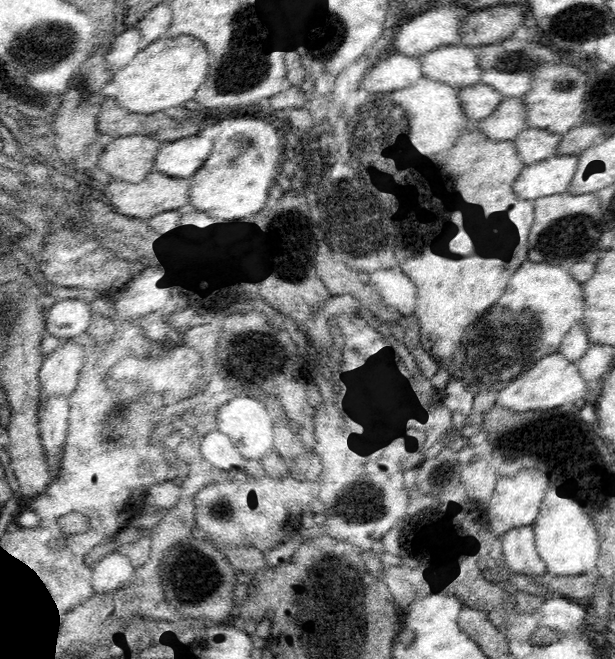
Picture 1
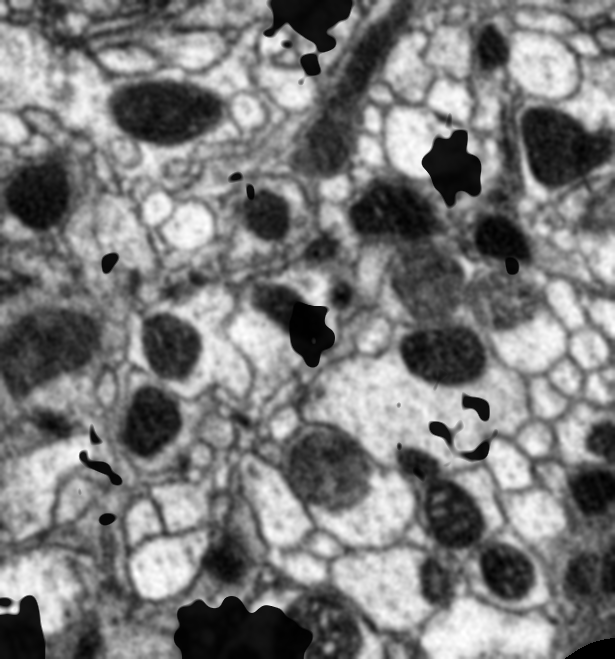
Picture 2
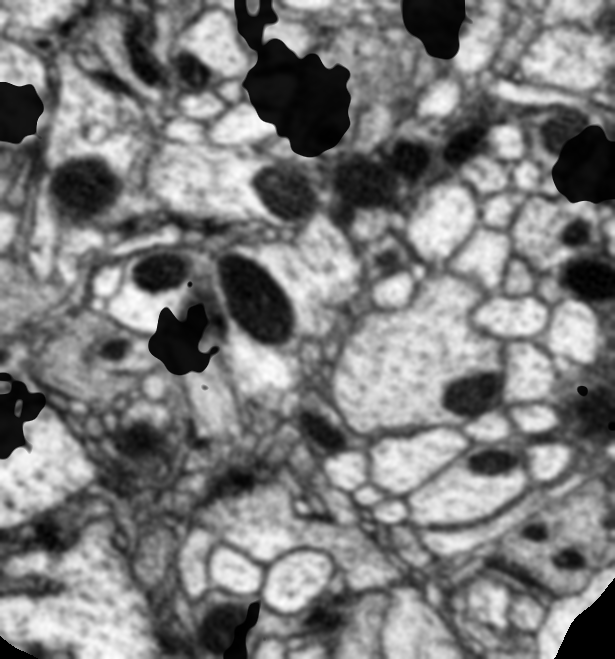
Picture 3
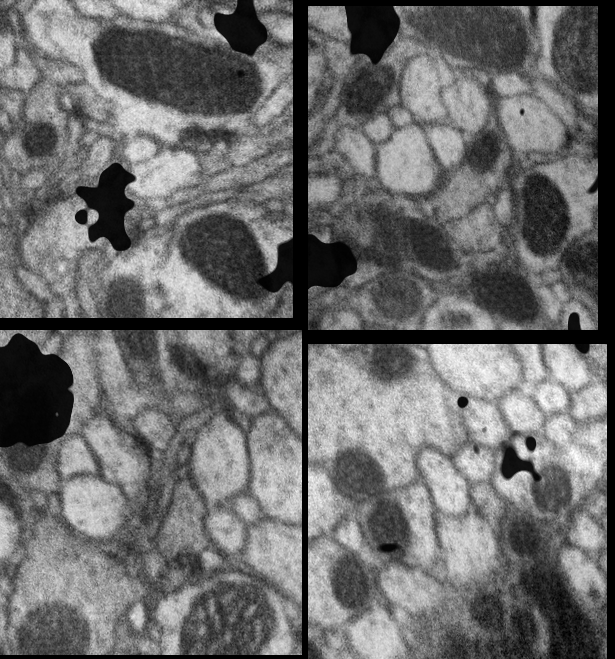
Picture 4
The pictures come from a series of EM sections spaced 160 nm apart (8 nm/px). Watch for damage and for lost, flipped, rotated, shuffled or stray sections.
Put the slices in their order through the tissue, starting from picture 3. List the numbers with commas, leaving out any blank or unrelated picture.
3, 4, 2, 1

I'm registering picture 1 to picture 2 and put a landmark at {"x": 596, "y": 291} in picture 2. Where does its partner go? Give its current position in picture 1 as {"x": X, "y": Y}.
{"x": 382, "y": 43}

